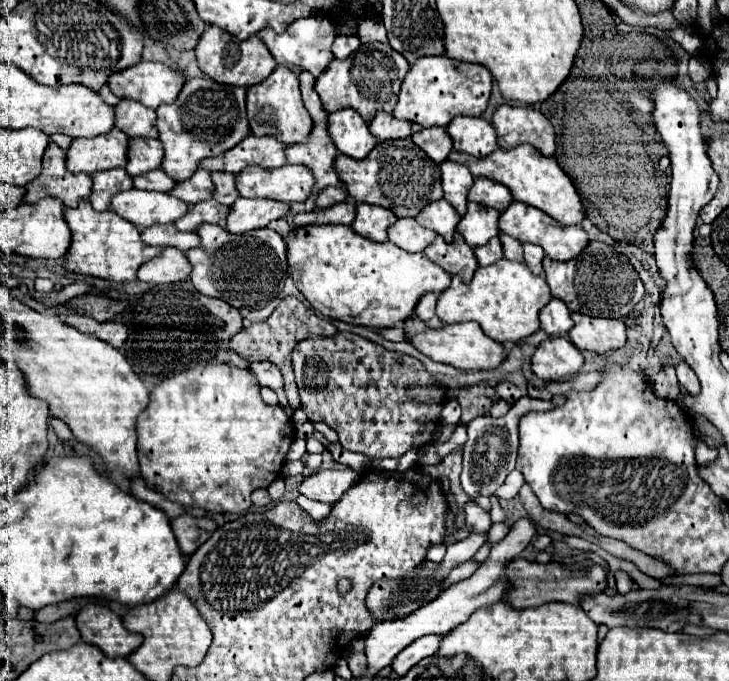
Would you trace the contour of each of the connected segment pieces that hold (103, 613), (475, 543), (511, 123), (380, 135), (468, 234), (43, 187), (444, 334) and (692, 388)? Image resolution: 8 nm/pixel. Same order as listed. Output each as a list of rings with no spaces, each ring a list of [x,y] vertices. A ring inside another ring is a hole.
[[[85,605],[75,619],[81,639],[97,645],[107,657],[129,657],[143,643],[143,637],[127,631],[121,619],[105,605]]]
[[[473,533],[463,541],[447,545],[447,555],[443,559],[443,571],[449,573],[457,563],[463,563],[469,557],[473,557],[485,541],[487,541],[487,533]]]
[[[501,105],[491,119],[497,131],[497,143],[503,149],[513,149],[521,143],[529,143],[543,155],[555,153],[555,129],[549,119],[533,107]]]
[[[379,111],[375,115],[375,119],[369,123],[371,133],[381,141],[385,141],[385,139],[407,139],[413,135],[413,127],[417,127],[417,131],[421,129],[419,125],[413,125],[409,121],[403,121],[403,119],[395,119],[393,115],[387,115],[385,111]]]
[[[469,203],[467,213],[457,225],[457,231],[463,235],[467,245],[471,247],[481,247],[485,245],[491,237],[499,235],[497,229],[499,221],[499,211],[479,205],[479,203]]]
[[[49,143],[43,155],[41,175],[27,183],[25,203],[37,203],[45,197],[59,199],[65,207],[75,207],[79,199],[87,199],[91,193],[91,177],[87,173],[67,173],[65,151],[55,143]]]
[[[415,315],[405,321],[405,325],[407,325],[405,331],[407,331],[407,335],[409,335],[409,343],[411,343],[417,351],[421,351],[423,355],[427,355],[427,357],[433,359],[433,361],[453,365],[455,369],[461,369],[461,371],[473,371],[473,369],[489,371],[489,369],[497,369],[497,367],[505,361],[505,357],[507,357],[505,349],[503,349],[499,343],[491,341],[491,339],[479,329],[479,325],[475,325],[475,321],[471,321],[471,323],[443,325],[441,329],[425,329],[425,331],[421,331],[421,333],[417,333],[417,327],[411,329],[411,323],[415,325],[415,321],[417,321]]]
[[[687,363],[677,365],[677,379],[687,389],[689,395],[699,395],[699,389],[701,389],[699,379],[697,379],[697,375],[693,373],[693,369]]]

